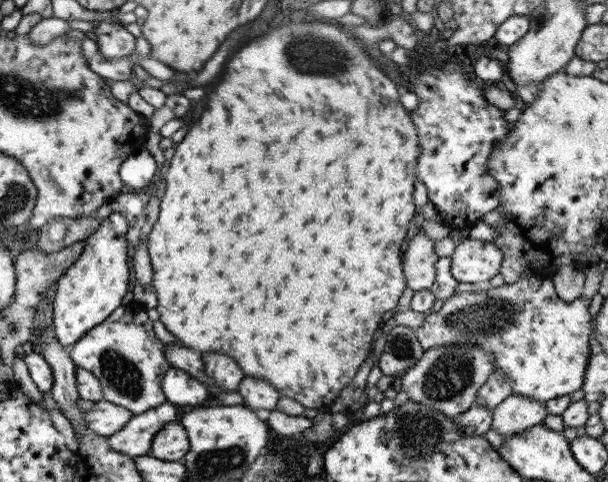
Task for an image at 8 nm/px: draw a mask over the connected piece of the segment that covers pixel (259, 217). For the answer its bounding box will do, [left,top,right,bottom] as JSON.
[146,18,420,409]

